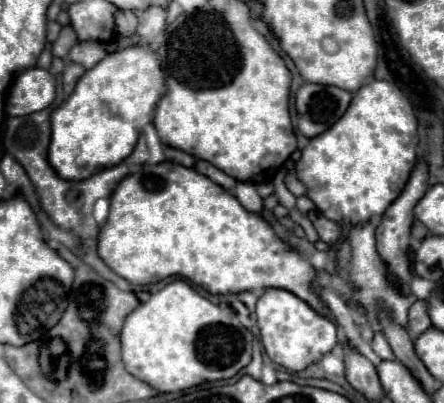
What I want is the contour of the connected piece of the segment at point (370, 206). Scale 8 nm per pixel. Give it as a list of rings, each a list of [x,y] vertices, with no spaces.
[[[368,81],[354,93],[350,109],[302,149],[296,161],[296,177],[306,185],[306,197],[338,225],[362,225],[372,217],[380,217],[400,195],[414,169],[416,127],[410,101],[394,83]]]

